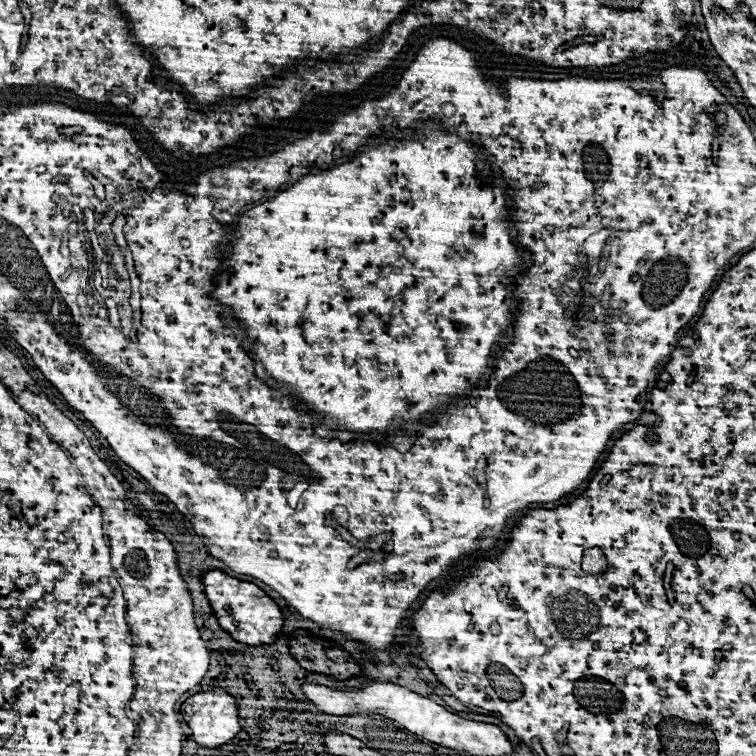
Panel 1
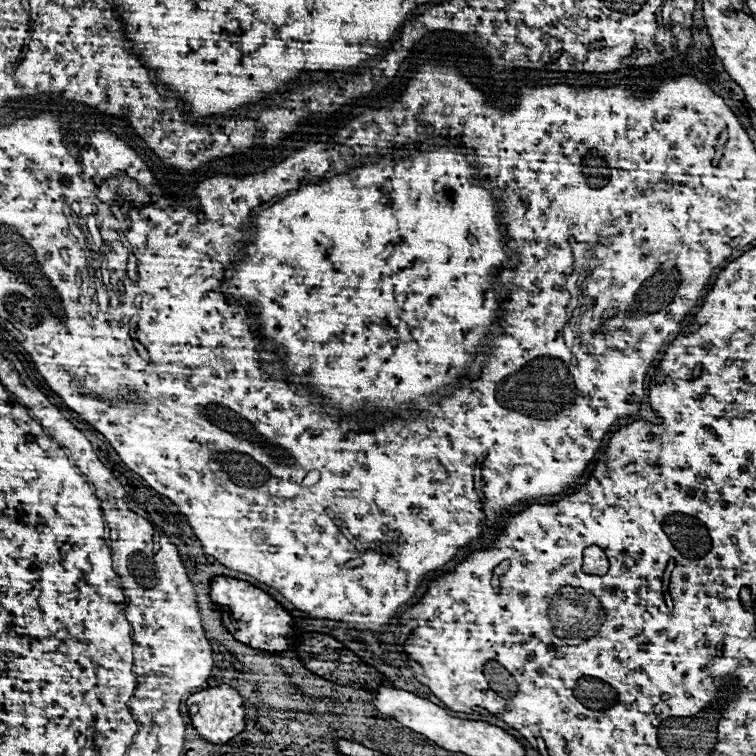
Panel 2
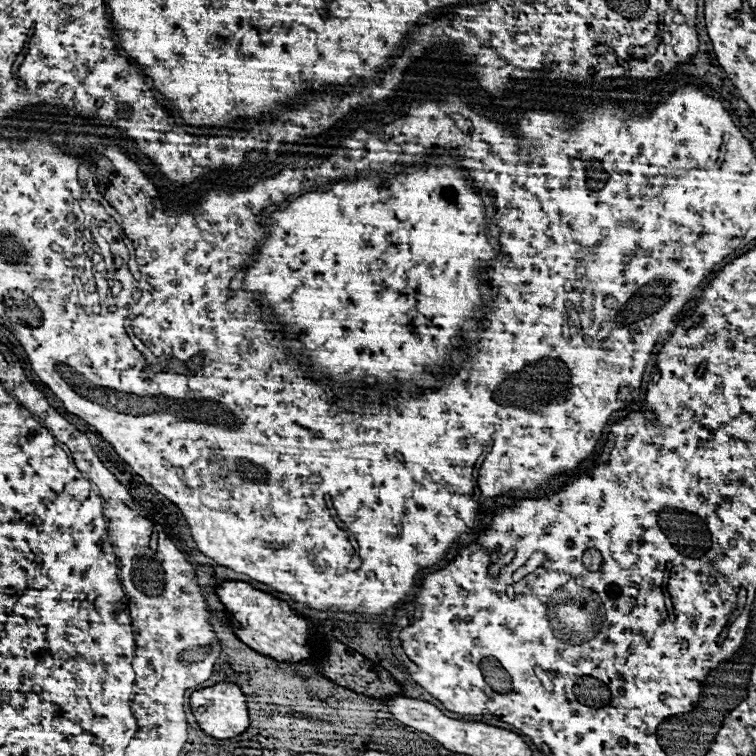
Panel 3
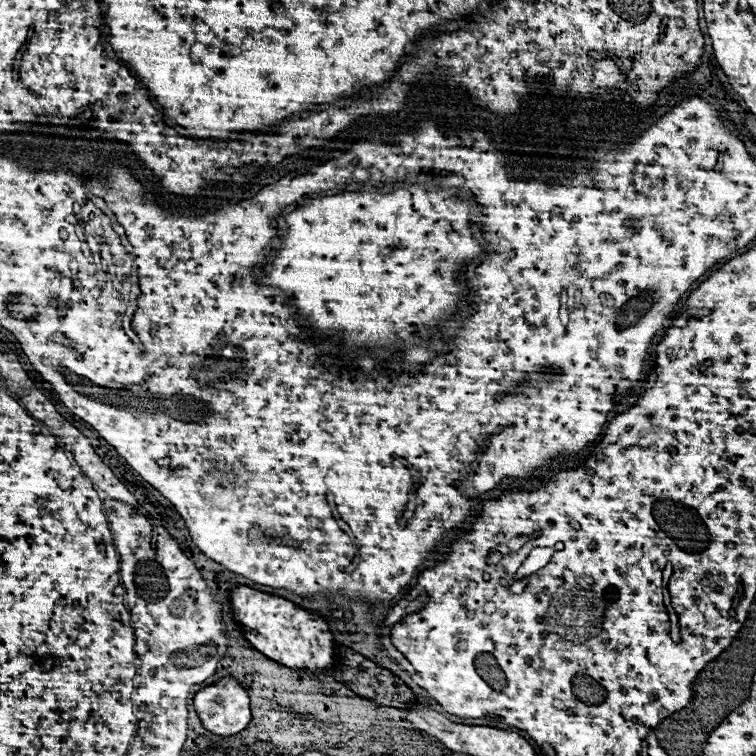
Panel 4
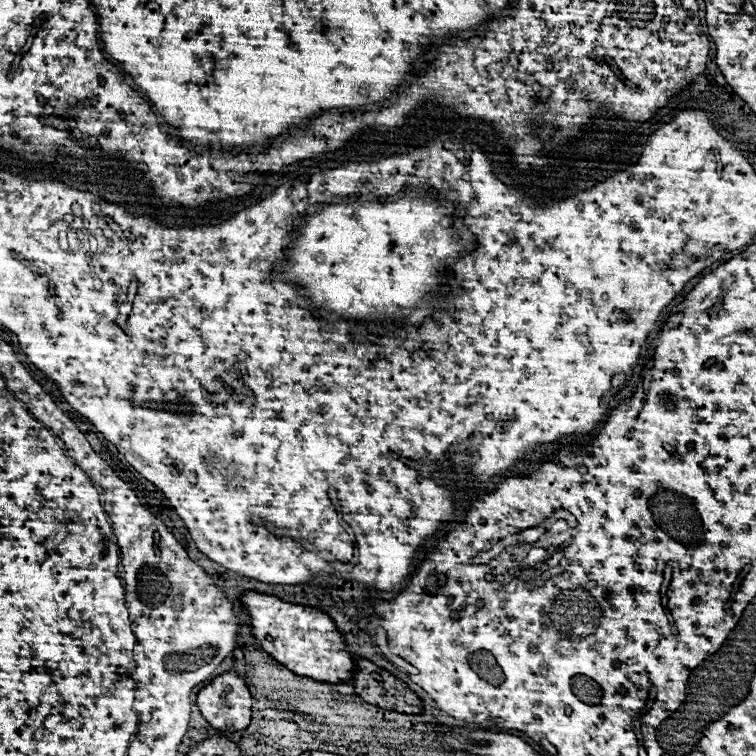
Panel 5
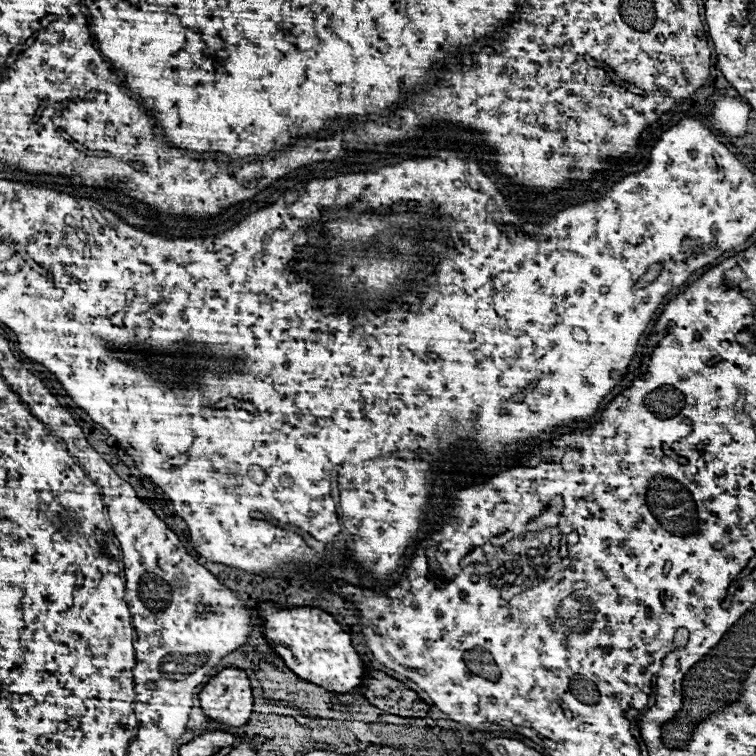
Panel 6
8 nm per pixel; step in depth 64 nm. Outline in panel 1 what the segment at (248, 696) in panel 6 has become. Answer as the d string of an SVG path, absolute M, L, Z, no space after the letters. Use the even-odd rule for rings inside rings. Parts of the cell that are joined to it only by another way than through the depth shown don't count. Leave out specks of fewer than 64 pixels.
M210 690L190 696L180 706L180 714L188 724L192 738L202 748L228 744L240 730L236 700L226 690Z

